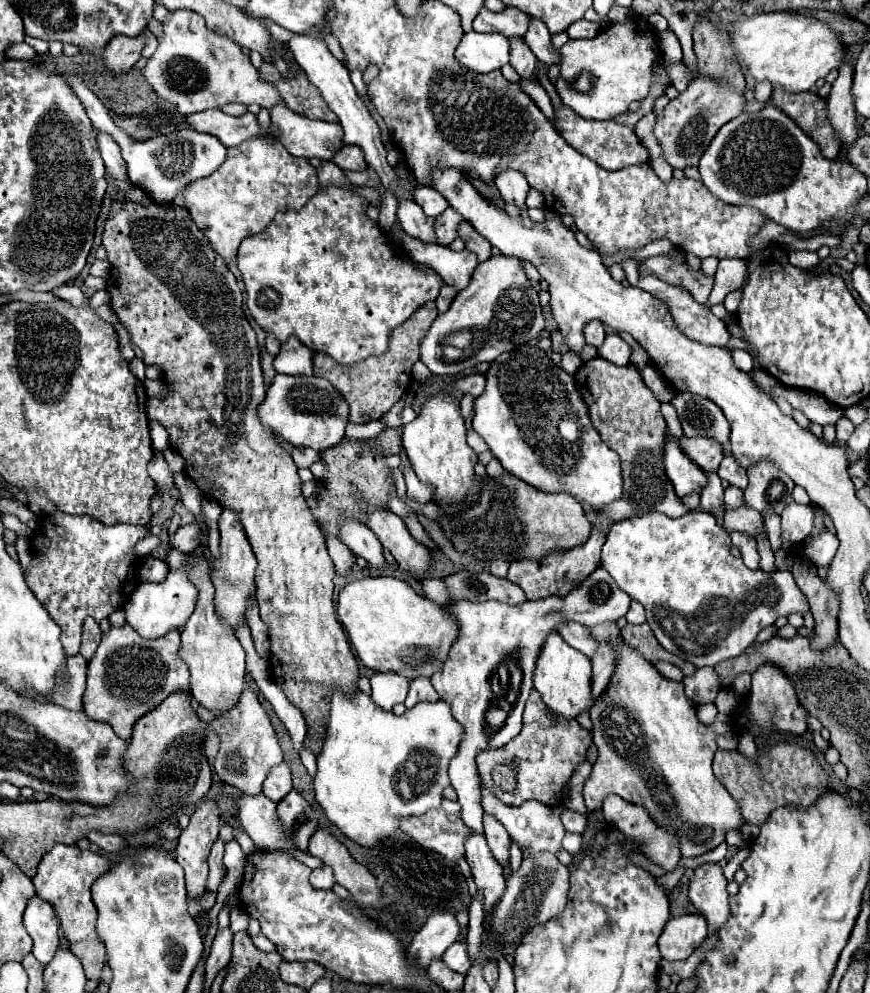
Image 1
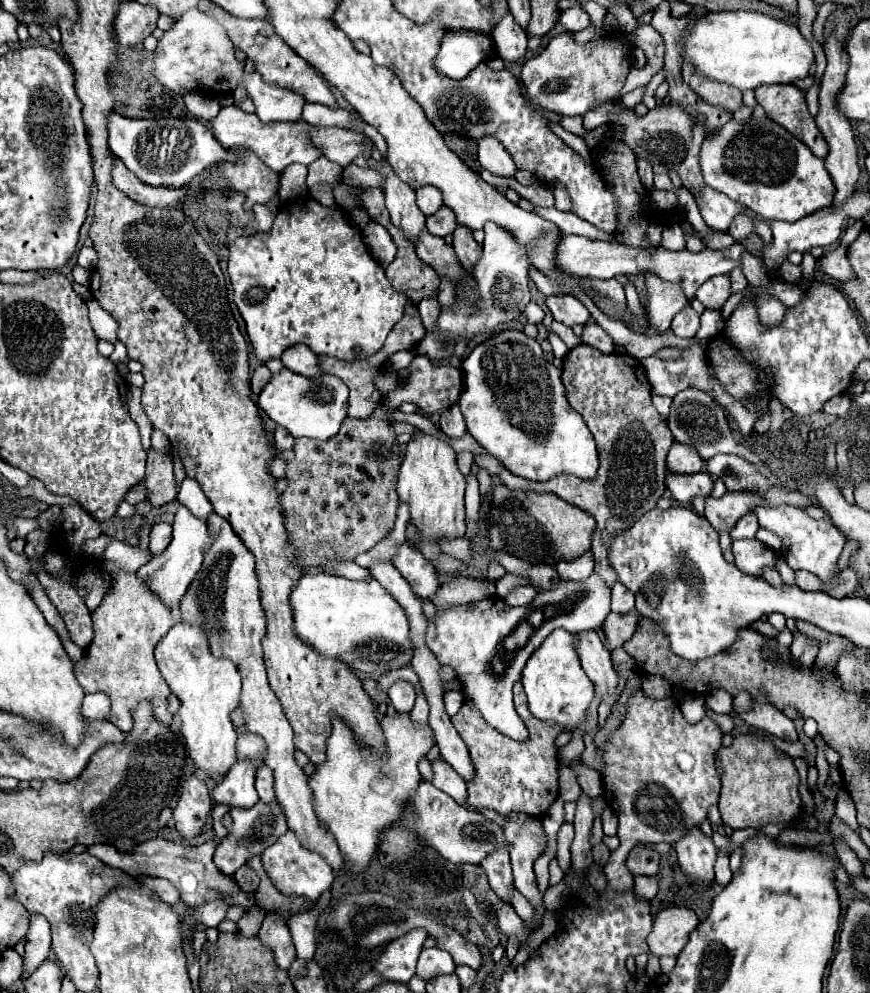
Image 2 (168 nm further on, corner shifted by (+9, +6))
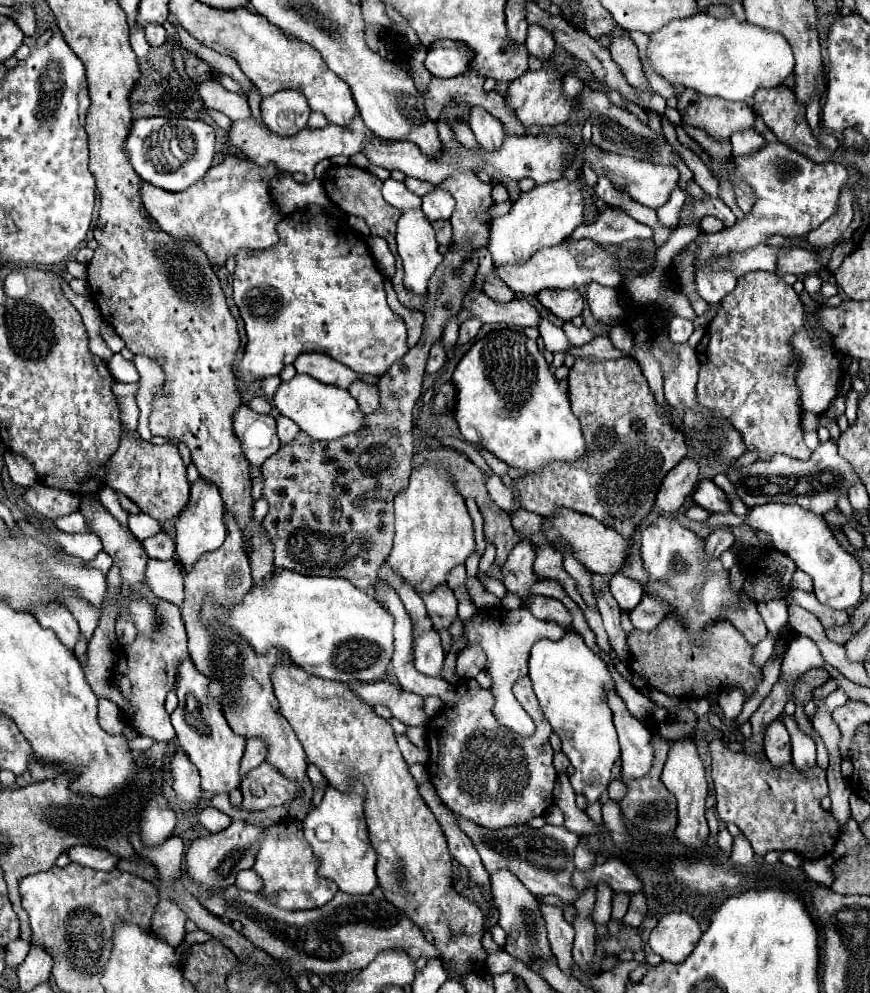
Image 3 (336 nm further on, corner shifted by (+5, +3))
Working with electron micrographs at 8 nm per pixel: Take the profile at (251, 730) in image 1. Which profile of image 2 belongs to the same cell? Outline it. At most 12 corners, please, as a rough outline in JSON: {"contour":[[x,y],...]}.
{"contour":[[238,736],[238,760],[264,764],[264,742],[260,736]]}

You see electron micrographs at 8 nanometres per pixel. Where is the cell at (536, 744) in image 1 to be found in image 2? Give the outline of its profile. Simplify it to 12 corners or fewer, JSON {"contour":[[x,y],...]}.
{"contour":[[470,700],[452,716],[476,776],[464,808],[542,818],[558,796],[556,724],[514,706],[526,742]]}

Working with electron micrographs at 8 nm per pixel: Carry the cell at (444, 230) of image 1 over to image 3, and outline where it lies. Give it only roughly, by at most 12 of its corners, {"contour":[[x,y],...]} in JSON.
{"contour":[[434,221],[436,241],[442,245],[452,243],[450,221]]}

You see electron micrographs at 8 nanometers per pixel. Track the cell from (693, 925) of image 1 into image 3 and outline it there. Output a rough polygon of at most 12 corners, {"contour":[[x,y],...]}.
{"contour":[[688,913],[660,917],[650,949],[682,963],[702,931]]}

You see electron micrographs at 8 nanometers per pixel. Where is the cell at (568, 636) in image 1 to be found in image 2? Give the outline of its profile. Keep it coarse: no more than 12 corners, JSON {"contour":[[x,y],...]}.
{"contour":[[594,630],[578,634],[578,656],[602,702],[618,676]]}

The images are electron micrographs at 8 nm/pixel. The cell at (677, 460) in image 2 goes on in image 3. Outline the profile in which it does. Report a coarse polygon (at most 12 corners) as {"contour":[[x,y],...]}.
{"contour":[[682,459],[656,497],[662,515],[674,513],[698,481],[698,463]]}

